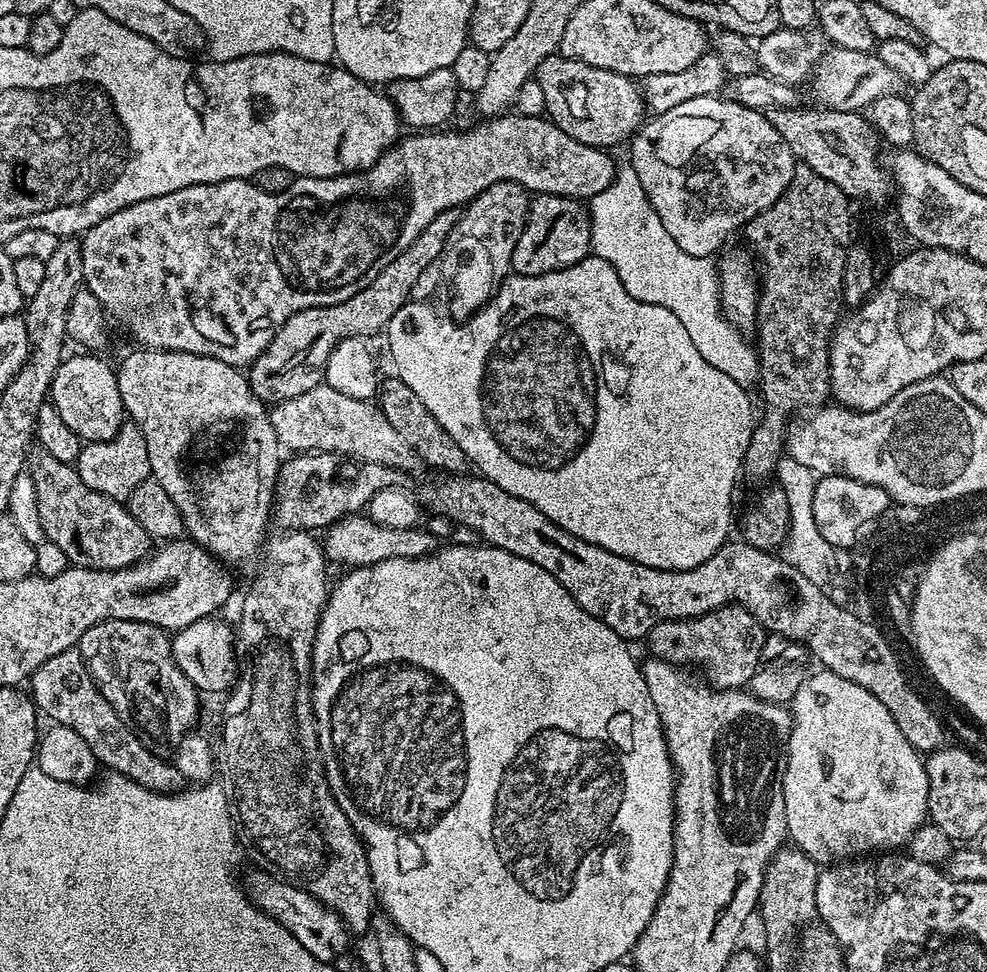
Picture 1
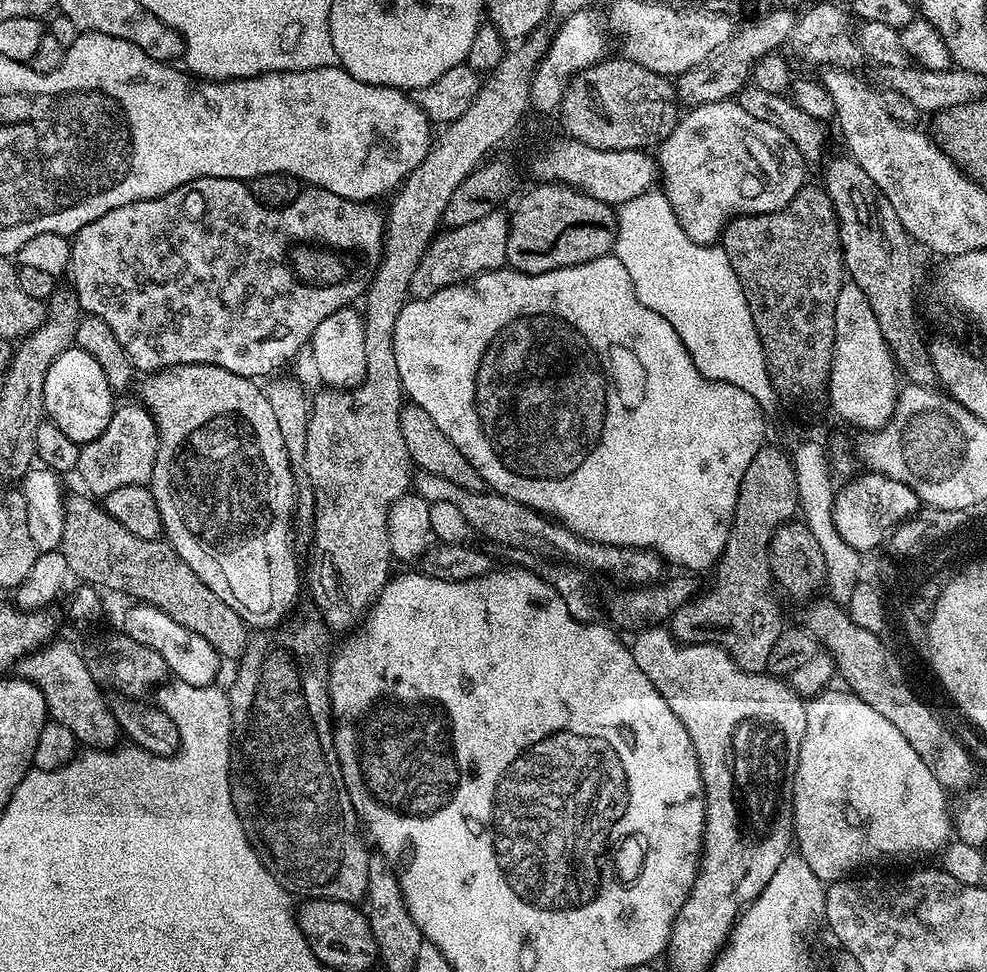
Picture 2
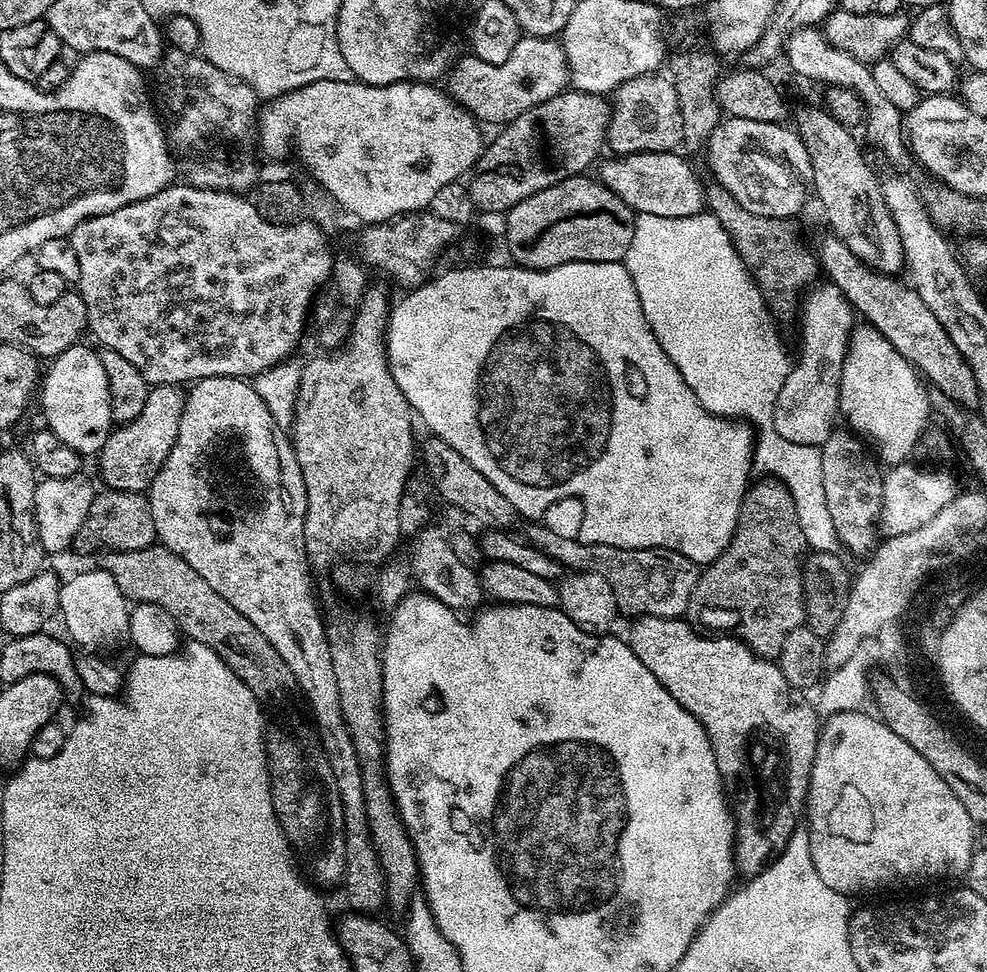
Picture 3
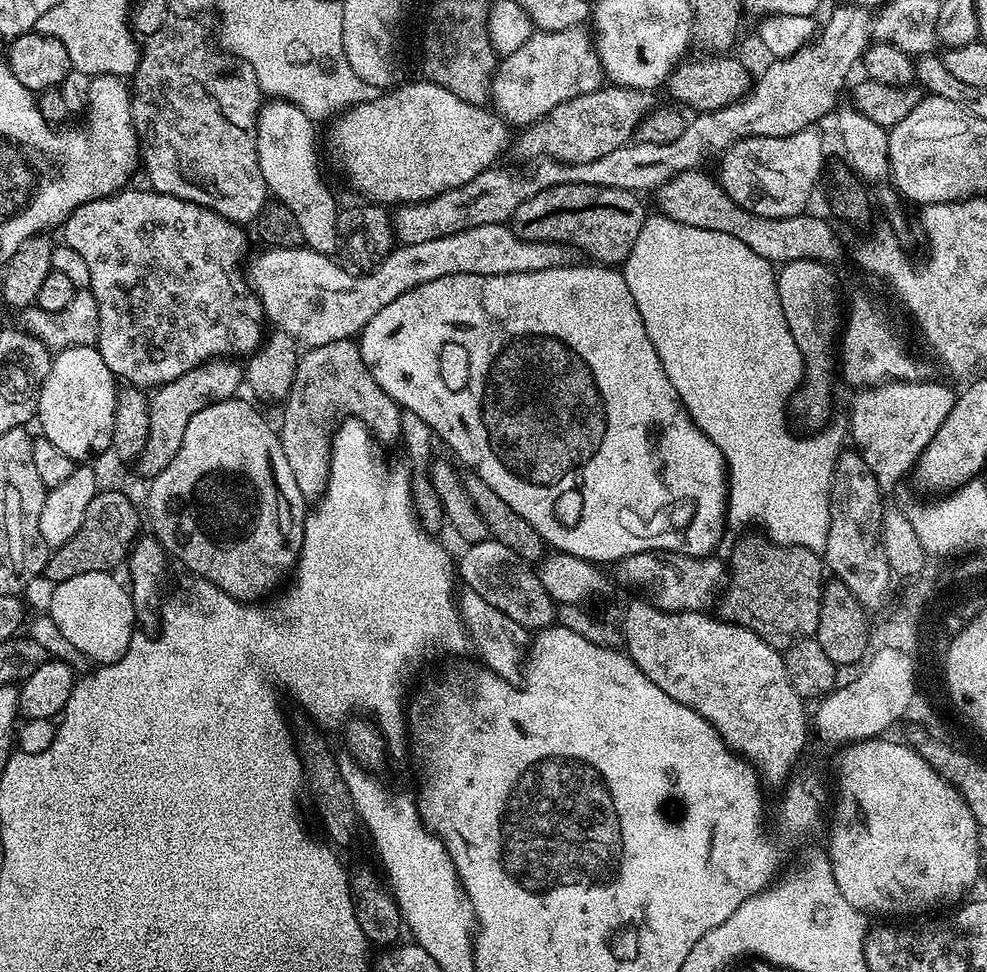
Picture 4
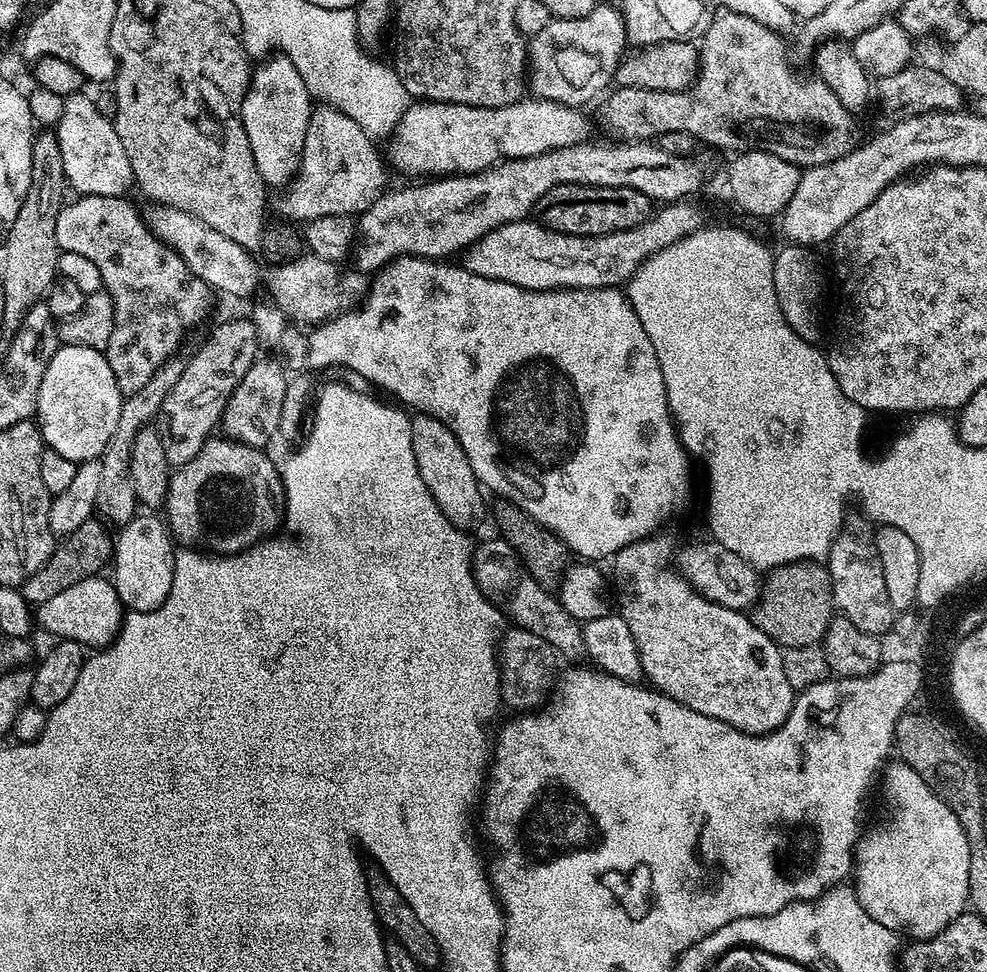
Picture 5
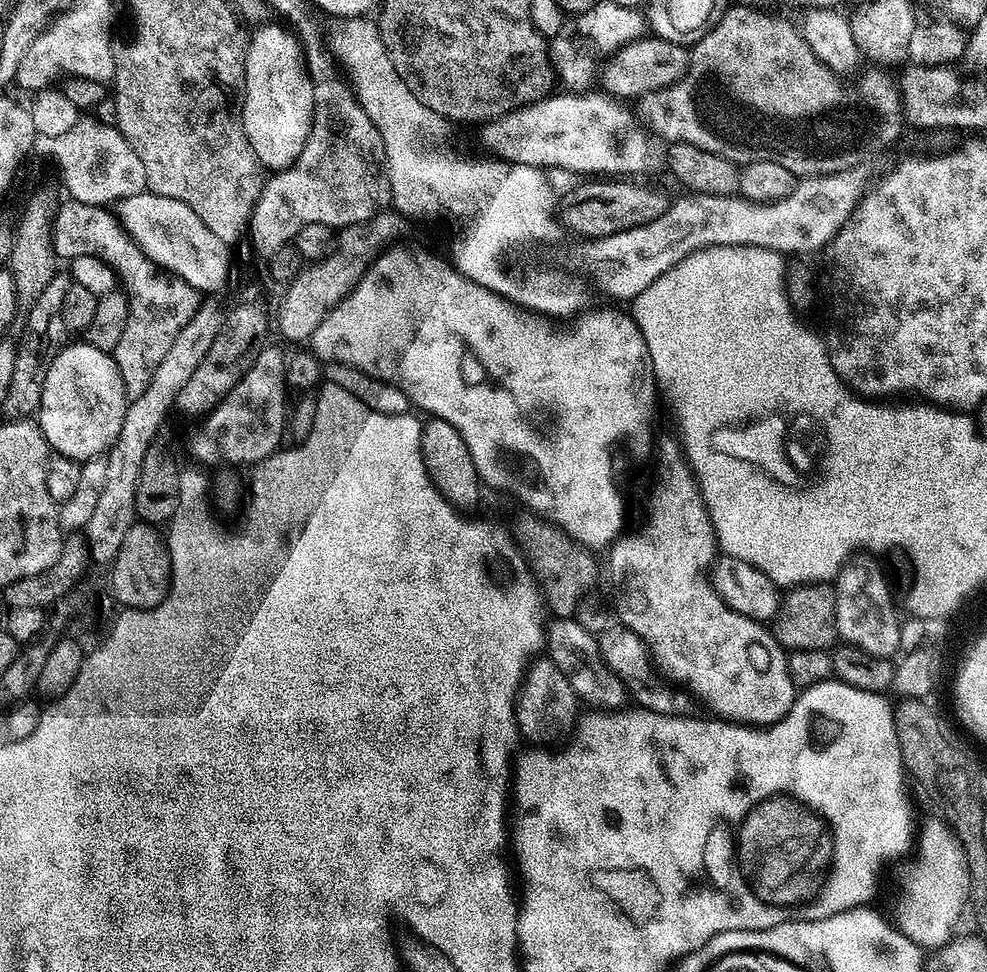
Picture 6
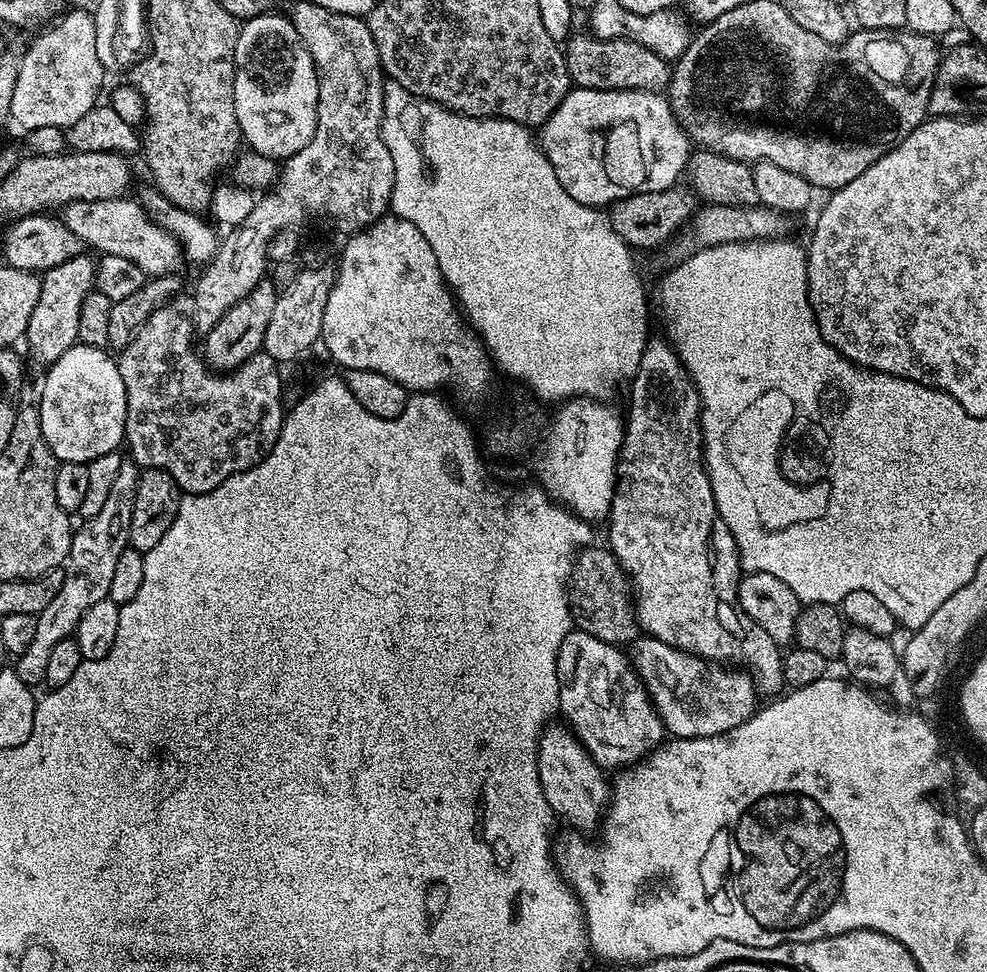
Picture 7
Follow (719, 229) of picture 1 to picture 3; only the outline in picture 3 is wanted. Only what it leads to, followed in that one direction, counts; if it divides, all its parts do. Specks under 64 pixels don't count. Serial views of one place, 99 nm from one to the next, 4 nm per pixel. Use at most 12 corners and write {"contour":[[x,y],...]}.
{"contour":[[721,119],[708,168],[752,214],[810,200],[807,147],[783,123]]}

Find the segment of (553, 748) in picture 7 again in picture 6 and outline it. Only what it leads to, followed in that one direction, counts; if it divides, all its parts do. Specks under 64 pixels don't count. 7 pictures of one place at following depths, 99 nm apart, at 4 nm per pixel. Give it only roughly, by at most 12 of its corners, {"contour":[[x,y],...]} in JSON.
{"contour":[[551,662],[529,671],[516,726],[529,745],[560,744],[578,724],[576,691]]}

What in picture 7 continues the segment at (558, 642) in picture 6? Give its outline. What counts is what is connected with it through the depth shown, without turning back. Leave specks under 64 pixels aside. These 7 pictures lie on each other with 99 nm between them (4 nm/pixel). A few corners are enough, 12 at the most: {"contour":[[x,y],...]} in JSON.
{"contour":[[579,630],[559,648],[559,715],[601,769],[666,729],[631,660]]}

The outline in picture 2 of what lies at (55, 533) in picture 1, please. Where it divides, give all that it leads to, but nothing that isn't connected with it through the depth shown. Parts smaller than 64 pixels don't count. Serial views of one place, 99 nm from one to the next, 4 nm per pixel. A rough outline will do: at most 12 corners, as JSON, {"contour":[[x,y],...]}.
{"contour":[[67,501],[59,547],[85,585],[133,596],[225,661],[250,643],[167,539]]}

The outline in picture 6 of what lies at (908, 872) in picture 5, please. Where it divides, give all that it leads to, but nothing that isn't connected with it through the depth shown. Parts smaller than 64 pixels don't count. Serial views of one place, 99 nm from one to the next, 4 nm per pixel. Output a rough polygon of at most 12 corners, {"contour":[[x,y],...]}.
{"contour":[[947,823],[918,836],[920,884],[895,927],[943,948],[970,897],[966,854]]}

